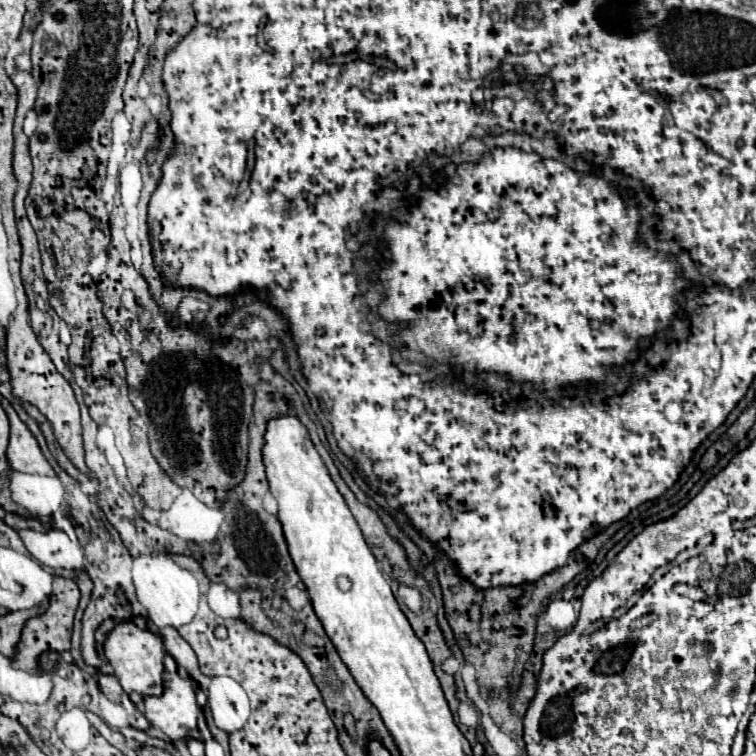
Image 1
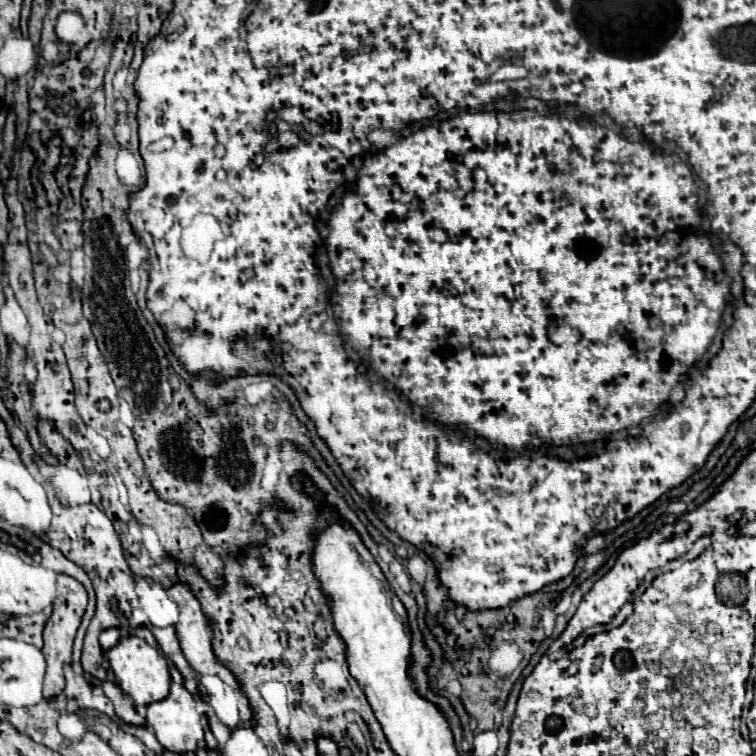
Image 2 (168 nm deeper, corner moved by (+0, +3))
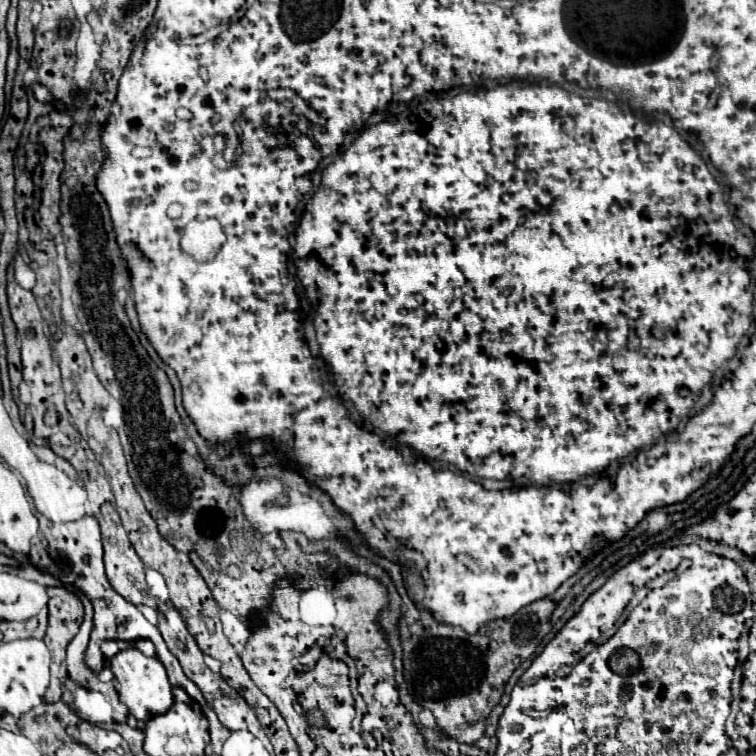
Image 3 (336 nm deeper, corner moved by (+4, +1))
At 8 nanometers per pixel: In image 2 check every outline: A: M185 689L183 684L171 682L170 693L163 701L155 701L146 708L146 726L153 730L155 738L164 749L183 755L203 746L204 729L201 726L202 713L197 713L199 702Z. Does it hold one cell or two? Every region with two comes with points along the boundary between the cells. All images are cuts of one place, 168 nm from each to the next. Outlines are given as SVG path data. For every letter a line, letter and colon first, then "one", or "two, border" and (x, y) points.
A: one

